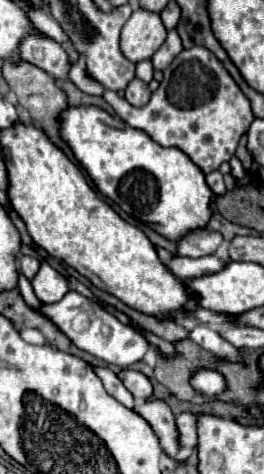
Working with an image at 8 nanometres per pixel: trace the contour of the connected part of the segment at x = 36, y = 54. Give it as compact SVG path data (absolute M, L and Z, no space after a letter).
M43 32L29 34L29 38L21 40L19 54L23 60L39 66L55 78L65 78L69 70L69 58L59 42L49 38Z

